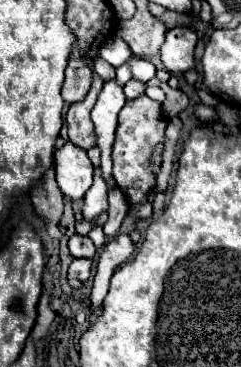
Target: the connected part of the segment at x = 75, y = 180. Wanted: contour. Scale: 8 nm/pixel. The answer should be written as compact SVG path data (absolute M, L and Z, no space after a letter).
M66 142L54 152L54 168L58 186L70 200L80 200L92 186L94 166L90 164L86 150L74 146L72 142Z

